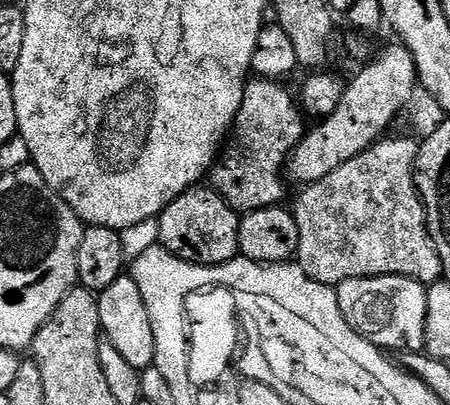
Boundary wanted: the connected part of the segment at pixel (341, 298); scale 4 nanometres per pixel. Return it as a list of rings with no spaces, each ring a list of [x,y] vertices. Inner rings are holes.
[[[397,274],[377,278],[355,278],[335,287],[338,296],[336,307],[342,312],[346,324],[354,328],[370,344],[385,352],[392,350],[424,350],[426,340],[426,304],[428,291],[425,283]]]

